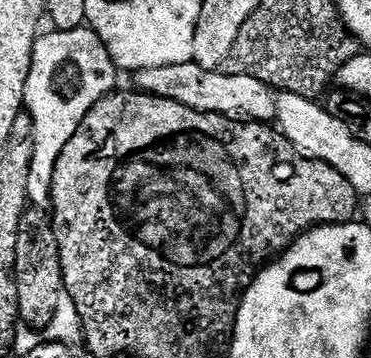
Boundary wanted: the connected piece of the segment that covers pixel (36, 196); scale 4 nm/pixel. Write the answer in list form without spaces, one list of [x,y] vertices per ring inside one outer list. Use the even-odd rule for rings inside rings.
[[[88,26],[75,30],[49,30],[38,36],[32,49],[24,99],[27,112],[35,124],[35,157],[28,177],[28,195],[34,208],[45,209],[52,204],[55,163],[63,148],[79,129],[83,117],[102,97],[116,88],[119,72],[113,58],[97,32]]]

